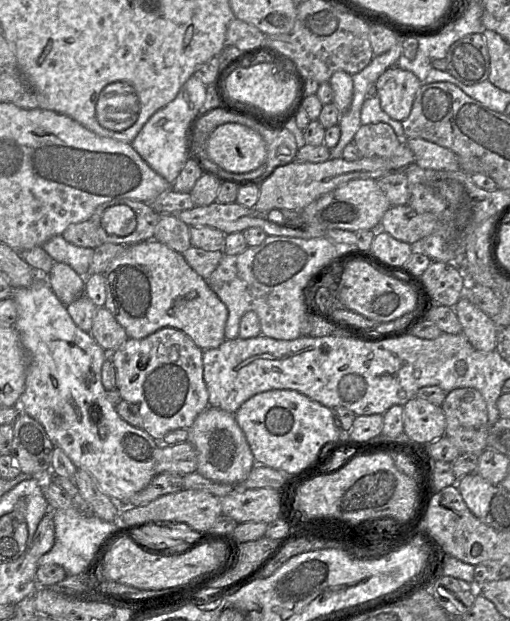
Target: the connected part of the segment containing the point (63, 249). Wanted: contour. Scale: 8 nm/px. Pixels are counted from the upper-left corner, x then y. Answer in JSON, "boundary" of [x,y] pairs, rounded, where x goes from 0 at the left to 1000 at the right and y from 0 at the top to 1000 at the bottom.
{"boundary":[[[122,378],[102,382],[80,398],[108,422],[133,425],[155,444],[173,446],[184,401],[147,396],[131,390]]]}

